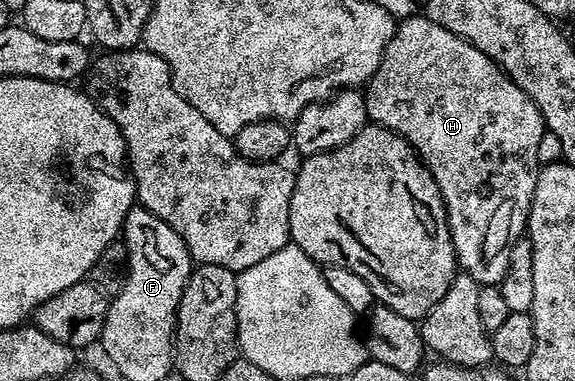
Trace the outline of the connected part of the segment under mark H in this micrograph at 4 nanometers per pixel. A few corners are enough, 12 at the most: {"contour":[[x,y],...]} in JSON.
{"contour":[[396,25],[363,99],[443,202],[458,269],[498,286],[545,131],[481,48]]}

